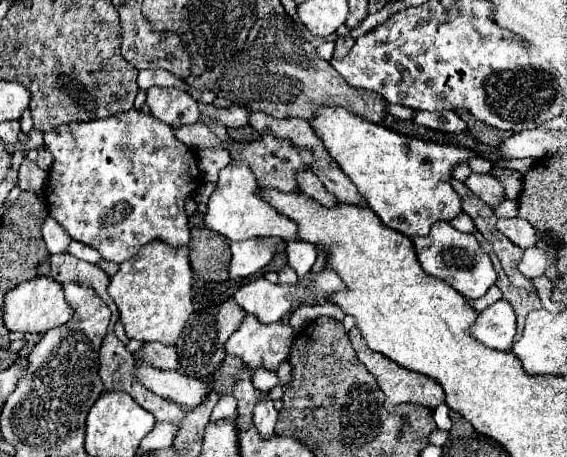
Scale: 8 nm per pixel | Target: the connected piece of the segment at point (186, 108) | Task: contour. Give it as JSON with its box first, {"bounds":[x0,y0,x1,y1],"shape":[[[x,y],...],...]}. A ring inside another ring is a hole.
{"bounds":[146,87,200,127],"shape":[[[150,87],[146,91],[146,105],[154,119],[170,127],[192,125],[200,117],[198,103],[186,91],[172,87]]]}

